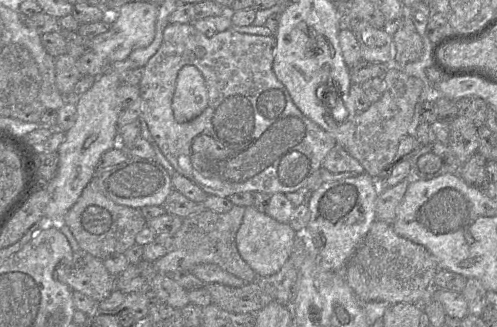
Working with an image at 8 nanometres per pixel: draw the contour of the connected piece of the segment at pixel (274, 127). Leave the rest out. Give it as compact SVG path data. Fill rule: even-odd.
M191 23L168 24L163 31L163 42L157 52L149 59L144 66L143 76L139 83L140 97L142 98L143 118L149 131L158 144L161 152L171 163L176 172L187 177L189 180L198 185L207 195L216 195L219 197L229 197L236 193L244 192L262 192L269 195L274 193L292 193L306 187L309 178L322 167L322 163L327 154L337 145L336 140L316 123L307 118L294 104L288 90L276 77L273 71L273 61L275 55L277 40L275 36L262 36L248 33L240 33L231 28L217 32L212 37L207 37L200 32ZM185 65L195 66L202 74L208 90L208 106L204 112L197 118L185 122L178 123L173 114L172 101L177 86L177 78L179 71Z

